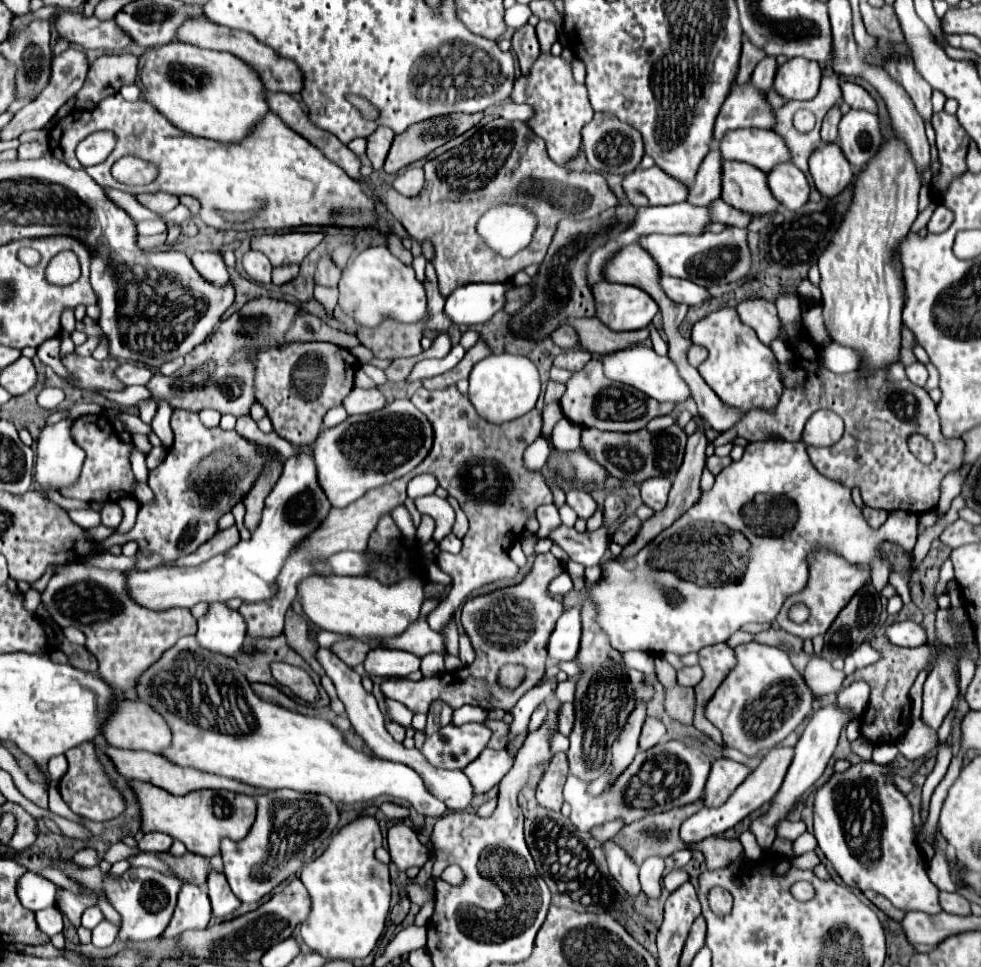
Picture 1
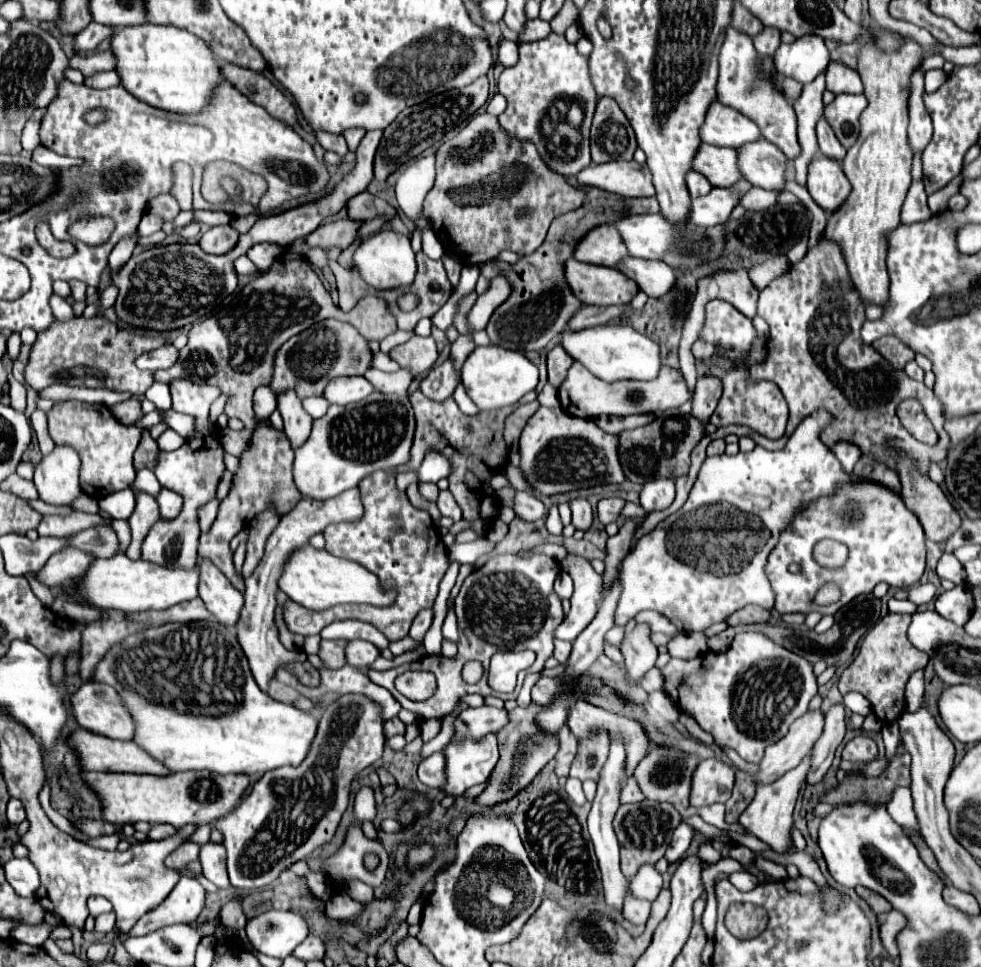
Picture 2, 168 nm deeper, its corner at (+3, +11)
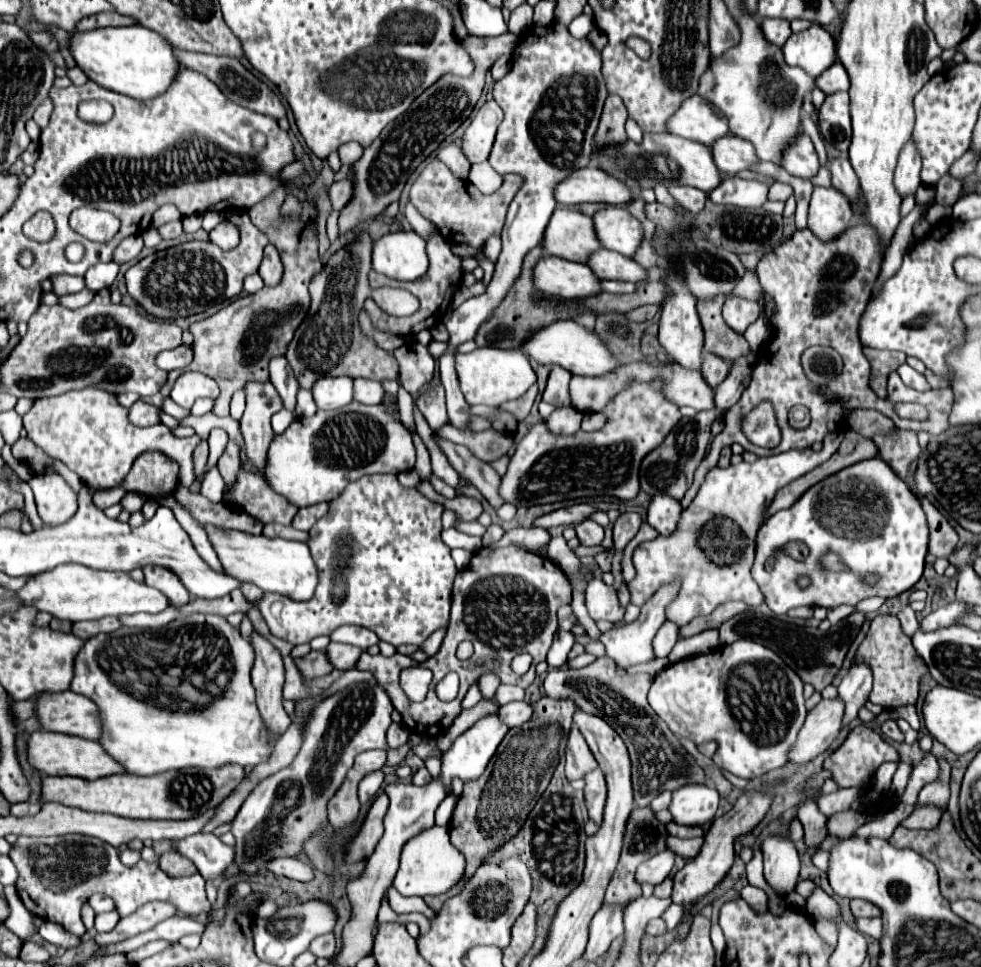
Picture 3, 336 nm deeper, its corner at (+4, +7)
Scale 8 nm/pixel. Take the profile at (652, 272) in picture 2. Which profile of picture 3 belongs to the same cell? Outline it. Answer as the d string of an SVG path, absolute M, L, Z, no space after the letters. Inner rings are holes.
M598 249L598 253L594 253L594 257L586 261L586 265L594 271L598 279L616 279L616 281L632 281L632 283L646 279L644 267L640 267L634 259L622 257L620 253L608 249Z

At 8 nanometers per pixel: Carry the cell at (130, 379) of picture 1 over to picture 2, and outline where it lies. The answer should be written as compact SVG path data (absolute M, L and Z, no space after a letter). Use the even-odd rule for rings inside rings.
M163 345L155 351L149 351L149 353L143 353L135 359L135 365L139 369L145 369L145 371L157 371L157 369L169 369L175 361L177 361L177 349L173 345Z

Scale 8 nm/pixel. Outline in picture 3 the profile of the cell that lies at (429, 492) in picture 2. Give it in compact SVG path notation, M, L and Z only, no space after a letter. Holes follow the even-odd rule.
M410 431L412 435L412 441L414 441L414 447L416 447L416 471L420 475L420 479L430 479L430 473L432 473L432 467L430 467L430 453L422 441L422 437L416 433L416 431Z

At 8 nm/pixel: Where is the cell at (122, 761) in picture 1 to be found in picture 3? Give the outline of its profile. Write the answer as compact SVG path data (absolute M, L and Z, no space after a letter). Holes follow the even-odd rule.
M50 731L30 733L26 741L26 755L28 763L42 775L74 775L84 779L98 779L112 773L124 773L124 769L102 749L98 741L78 739L64 733L50 733Z

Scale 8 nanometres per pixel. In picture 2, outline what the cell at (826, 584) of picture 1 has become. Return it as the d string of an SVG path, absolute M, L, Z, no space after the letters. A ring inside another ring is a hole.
M849 483L845 489L839 489L839 493L835 497L823 497L817 503L809 505L807 509L799 511L793 519L793 523L781 533L781 539L777 543L777 547L771 551L769 555L769 563L767 563L767 577L771 581L771 587L775 591L775 611L779 613L811 613L817 611L821 615L833 615L837 609L841 609L843 605L847 605L851 599L855 599L861 593L871 593L873 587L879 581L885 581L889 587L911 587L915 585L921 575L925 571L925 533L921 529L921 523L917 521L917 517L903 505L903 499L899 495L895 495L893 491L881 487L881 485L873 485L873 483ZM821 539L835 539L841 541L845 545L851 545L849 549L849 557L845 561L843 567L837 569L829 569L829 567L821 567L815 557L813 557L813 547L821 541ZM797 563L801 565L799 573L791 573L789 565ZM825 583L835 583L841 589L841 599L825 605L825 607L817 607L813 605L813 597L815 593L825 585Z

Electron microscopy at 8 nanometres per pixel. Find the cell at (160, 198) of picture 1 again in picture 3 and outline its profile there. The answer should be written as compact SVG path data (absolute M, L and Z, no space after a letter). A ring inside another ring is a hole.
M170 221L162 227L158 227L158 231L160 231L162 239L176 239L176 237L182 235L182 223L180 221Z

